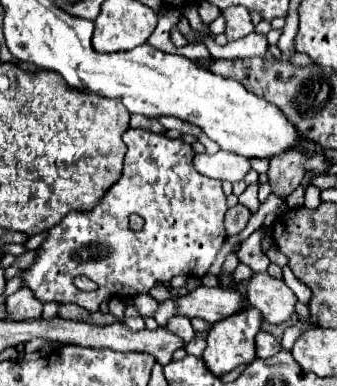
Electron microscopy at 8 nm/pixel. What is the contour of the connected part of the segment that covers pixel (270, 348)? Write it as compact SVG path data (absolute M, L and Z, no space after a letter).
M259 332L257 334L257 358L271 358L277 352L281 352L281 342L267 332Z

